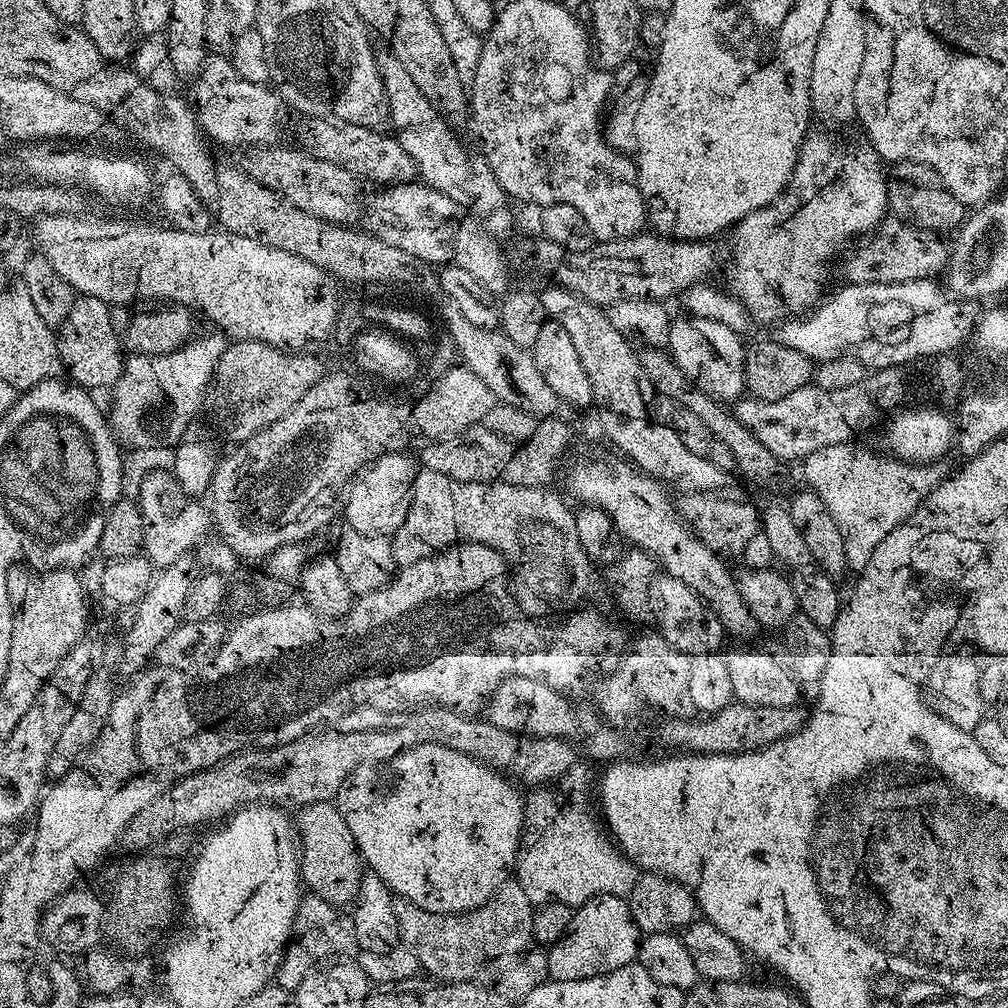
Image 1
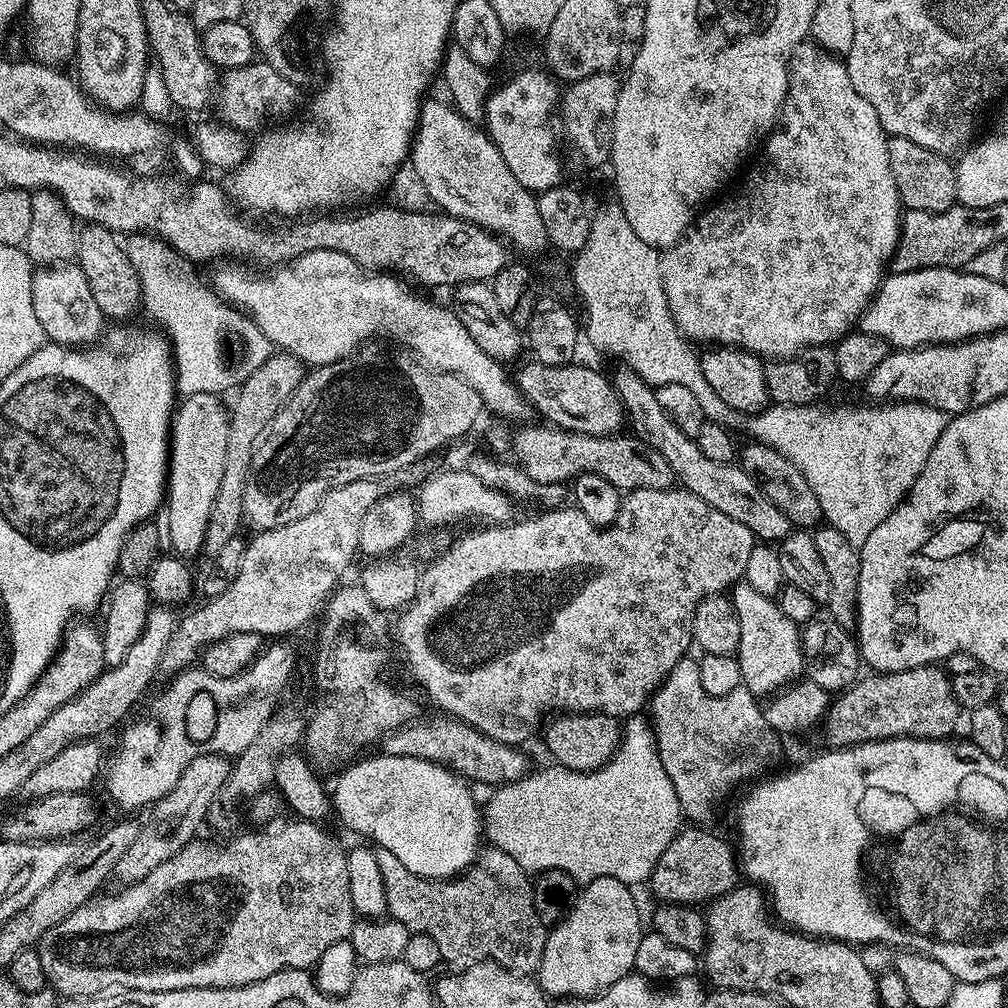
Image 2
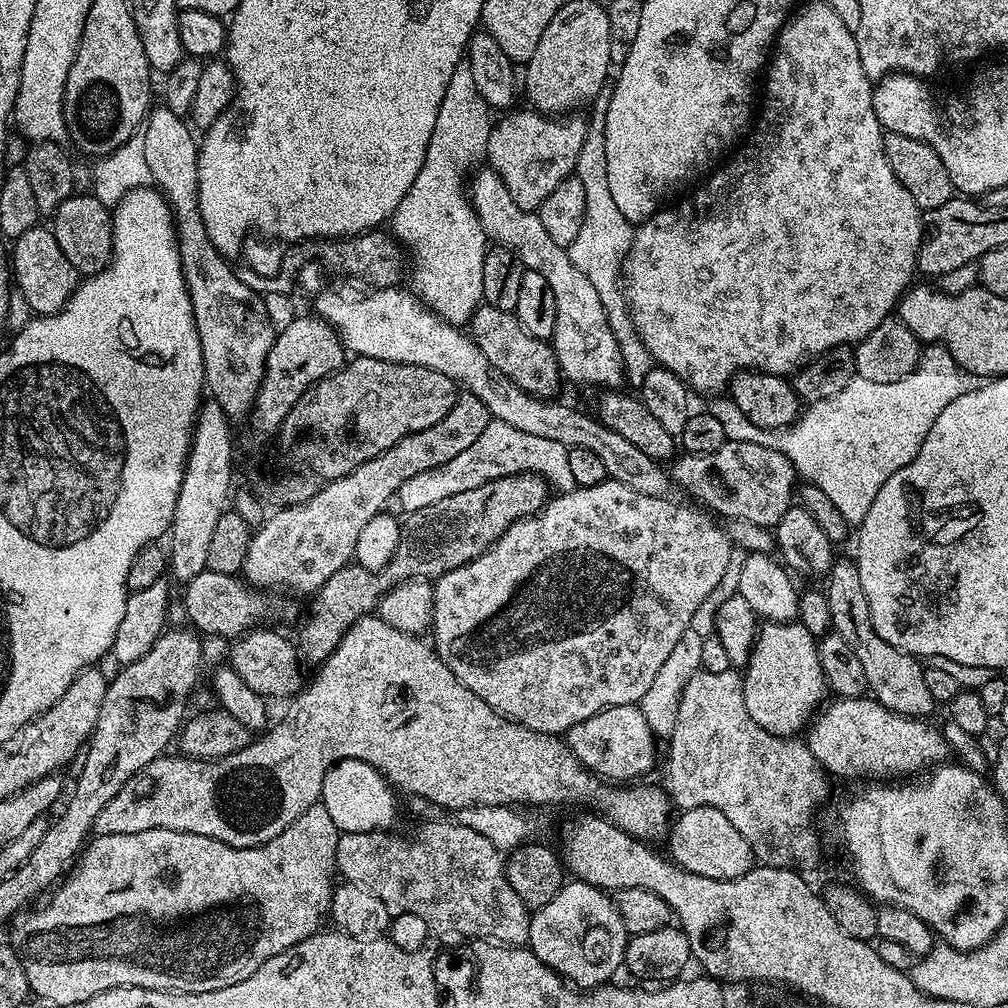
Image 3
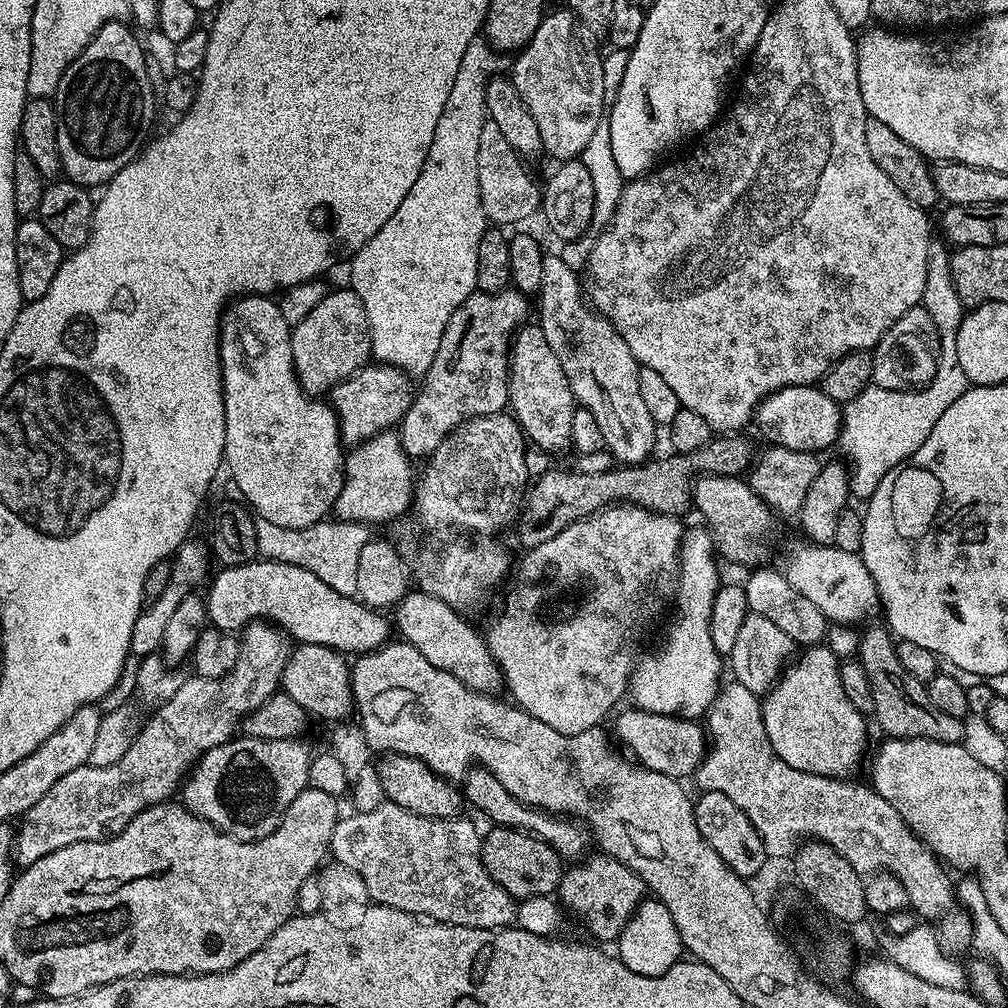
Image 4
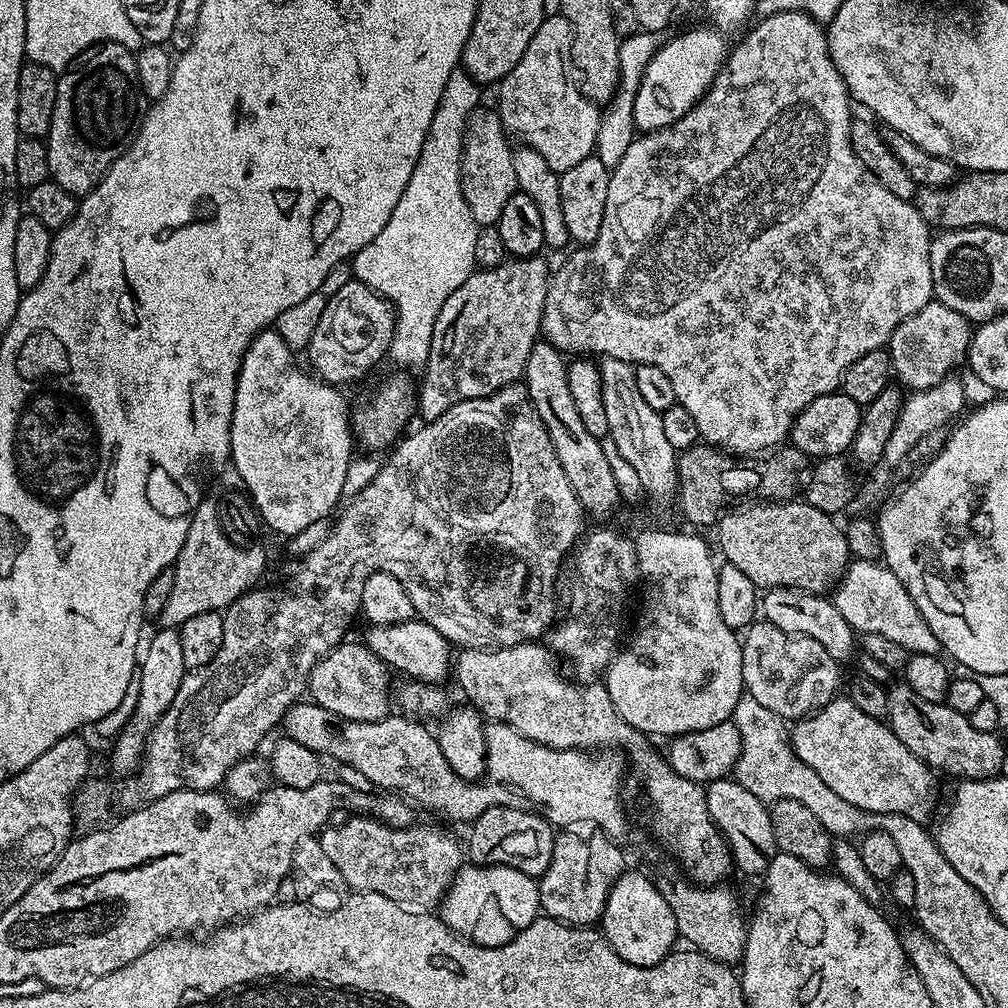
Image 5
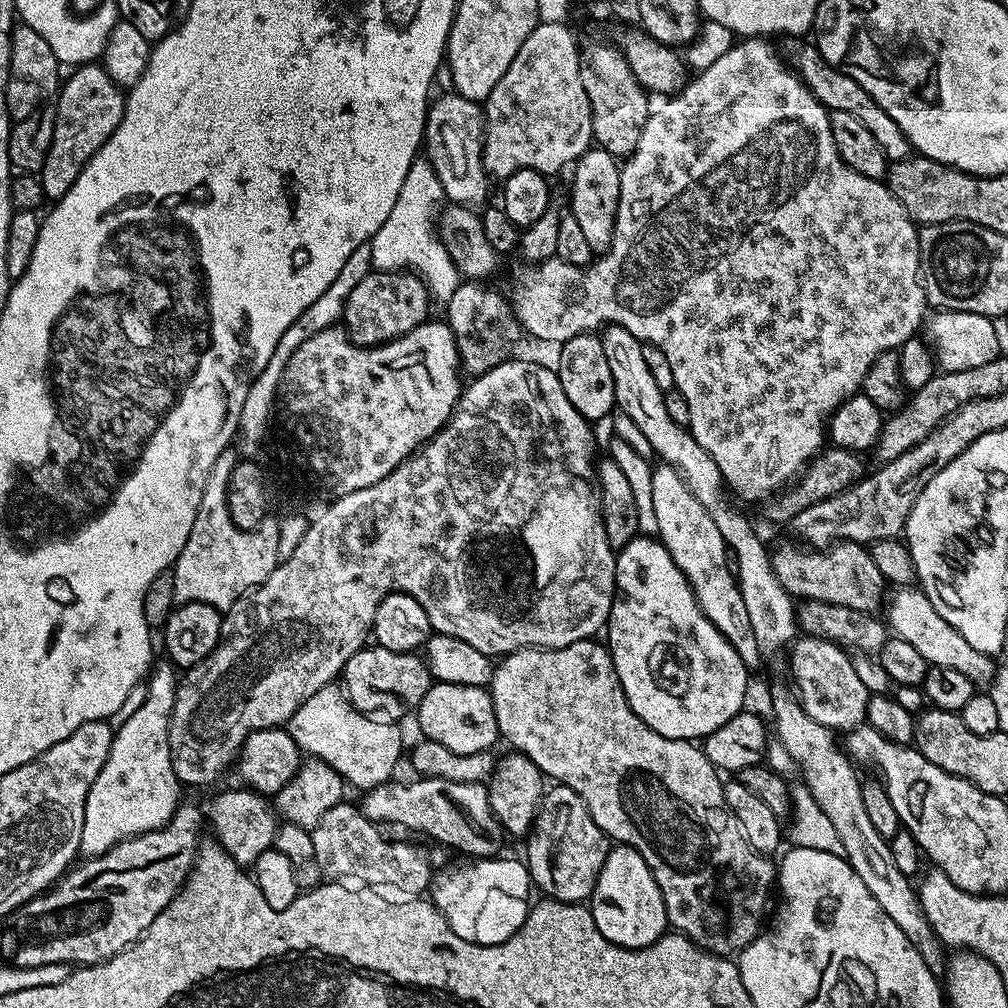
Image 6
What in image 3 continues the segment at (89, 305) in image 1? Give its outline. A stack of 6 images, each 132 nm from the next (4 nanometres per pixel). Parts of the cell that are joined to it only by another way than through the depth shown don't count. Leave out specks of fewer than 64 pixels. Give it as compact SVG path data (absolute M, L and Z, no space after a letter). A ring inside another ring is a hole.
M37 226L26 230L10 244L10 276L15 291L32 308L36 316L58 314L68 299L78 290L78 273L70 266L58 238L54 238L51 227Z

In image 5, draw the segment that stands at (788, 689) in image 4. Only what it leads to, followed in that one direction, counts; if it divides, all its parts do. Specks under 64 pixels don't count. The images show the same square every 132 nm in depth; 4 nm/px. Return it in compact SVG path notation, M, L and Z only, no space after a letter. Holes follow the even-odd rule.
M837 695L836 699L817 712L795 721L790 728L790 739L797 758L806 762L806 766L810 766L810 770L814 770L814 774L818 774L818 778L822 778L822 782L826 782L826 786L830 786L830 790L842 798L842 802L850 802L850 806L858 810L881 816L912 816L923 821L924 816L930 815L936 808L937 773L917 756L910 754L910 750L898 742L884 720L875 720L870 718L870 714L862 714L862 710L858 710L858 706L854 706L847 695Z

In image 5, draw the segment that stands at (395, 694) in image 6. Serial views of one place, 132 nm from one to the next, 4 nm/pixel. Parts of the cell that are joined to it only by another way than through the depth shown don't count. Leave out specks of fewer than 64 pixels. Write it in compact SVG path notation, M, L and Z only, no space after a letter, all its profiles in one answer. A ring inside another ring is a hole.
M361 641L341 642L319 660L308 677L308 692L315 704L354 721L380 721L389 715L391 668Z

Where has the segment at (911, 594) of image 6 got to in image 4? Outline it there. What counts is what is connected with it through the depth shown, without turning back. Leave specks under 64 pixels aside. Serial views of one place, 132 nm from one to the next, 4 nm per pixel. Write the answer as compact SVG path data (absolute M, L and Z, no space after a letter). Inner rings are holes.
M803 542L784 552L782 573L789 585L802 594L812 605L818 606L828 622L860 626L867 616L877 615L880 595L866 570L864 560L857 553L835 546Z

